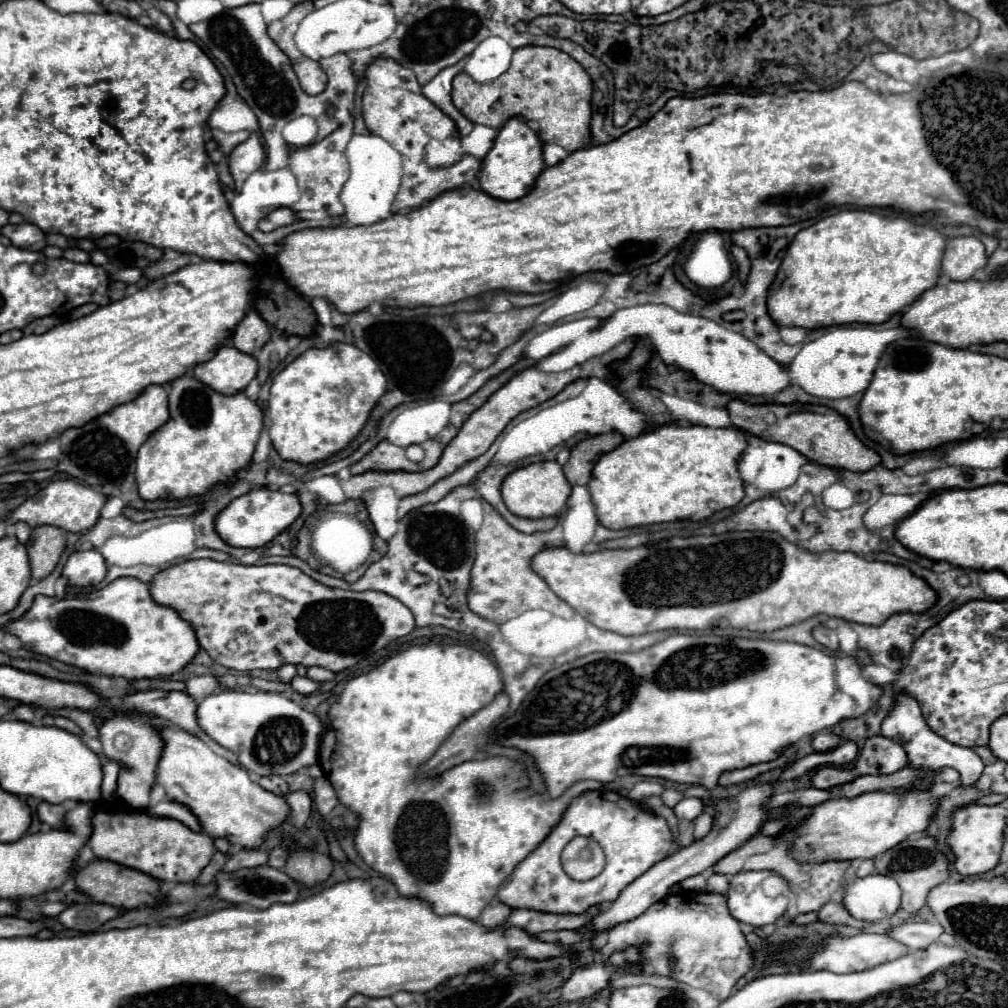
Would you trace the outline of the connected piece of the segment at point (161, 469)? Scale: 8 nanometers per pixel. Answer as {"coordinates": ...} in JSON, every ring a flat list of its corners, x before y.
{"coordinates":[[183,374,171,382,169,392,169,412,171,418,167,424,157,428,137,454,137,486,143,500,157,498,189,498,207,492,211,486,223,480,233,480,235,472,251,462,255,444,263,428,263,410,261,406,247,398,245,392,235,392,231,396,219,394,207,384,199,382,193,374]]}

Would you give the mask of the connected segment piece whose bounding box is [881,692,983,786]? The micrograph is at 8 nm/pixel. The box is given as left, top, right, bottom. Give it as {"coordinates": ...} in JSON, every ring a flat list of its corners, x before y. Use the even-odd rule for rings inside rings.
{"coordinates":[[903,692,903,694,897,696,897,700,893,704,893,710,883,720,881,730,883,730,883,736,887,736,887,738,899,738,899,744,905,748,913,768,923,768,923,770,941,770,941,768,947,768,947,766,955,768,961,774,963,786,973,786,977,782,977,778,981,776,981,772,983,772,983,762,981,762,981,758,971,748,957,746,957,744,937,736,927,726,925,718,921,714,919,702,911,694]]}

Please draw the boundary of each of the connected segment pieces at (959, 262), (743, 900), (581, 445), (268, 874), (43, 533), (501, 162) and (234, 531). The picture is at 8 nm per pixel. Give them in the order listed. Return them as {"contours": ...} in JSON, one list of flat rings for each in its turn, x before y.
{"contours":[[[959,236,947,240,941,270,951,280,969,280,985,264,987,264,987,254,979,238]],[[771,870,761,872,739,872,733,876,727,890,727,906,735,920,751,926,767,926,777,922,787,910,787,894,791,894,789,884,783,876]],[[607,432,607,434,599,434,599,436,591,436,585,438,581,442,577,442,571,448,569,460,563,466,565,478,569,480,569,484,587,484,591,478,591,470,597,464,599,456,615,450,625,438,619,432]],[[257,866,257,868,243,868,237,872,223,872,215,874,215,898,225,900,237,906,251,906,251,908,269,908,271,904,291,904,299,898,299,884,291,880,283,870,271,866]],[[37,526,27,540,27,552,31,560,31,576,41,580,53,572,59,556,65,548,65,530,57,526]],[[511,118,497,134,493,148,483,158,483,166,479,172,481,190,499,200,517,200,523,198,537,182,539,174,545,168,543,160,543,142,537,132,533,132,523,118]],[[257,488,249,490,247,494,235,498,215,516,215,532,225,540,229,546,239,548,259,548,271,542,277,534,287,530,295,518,301,514,301,504,297,494,285,494,281,490,267,490]]]}

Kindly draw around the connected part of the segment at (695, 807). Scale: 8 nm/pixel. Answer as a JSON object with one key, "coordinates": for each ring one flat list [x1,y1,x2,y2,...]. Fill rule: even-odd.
{"coordinates":[[683,798,681,802,677,802,673,806,673,812,677,818,685,818,685,820,695,820,701,812,703,812,703,802,699,798]]}

